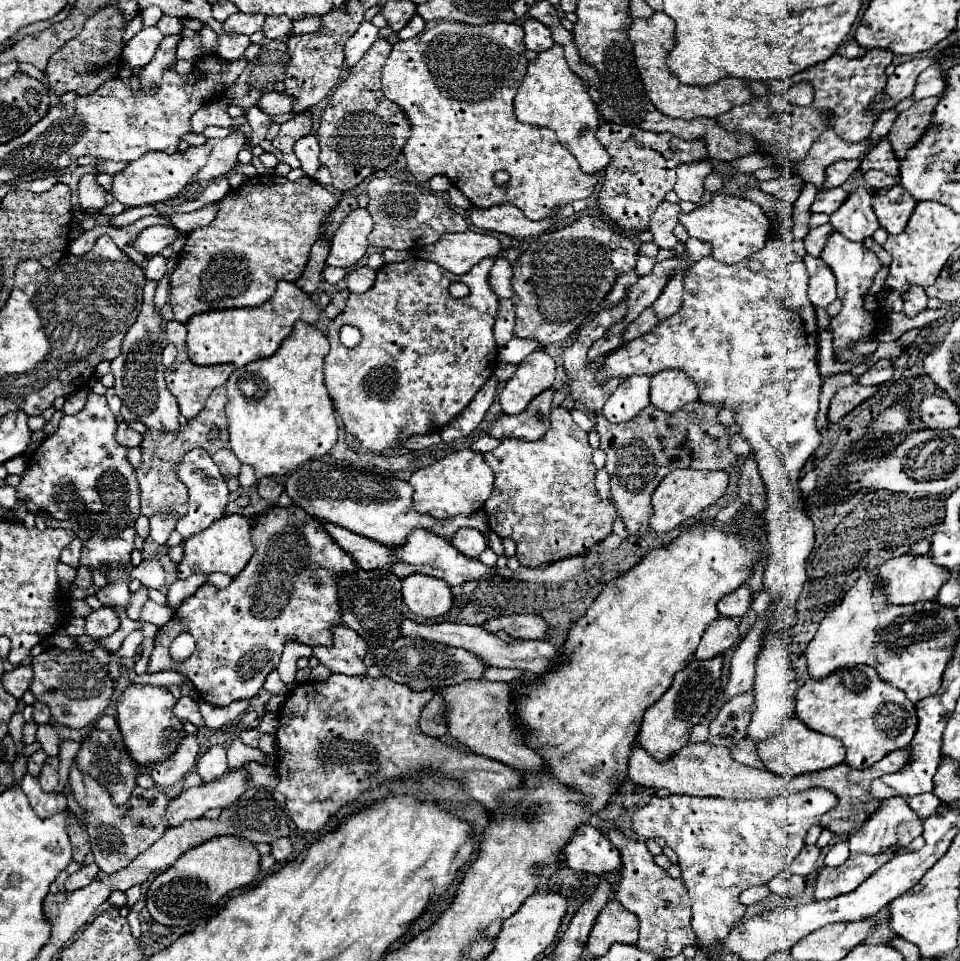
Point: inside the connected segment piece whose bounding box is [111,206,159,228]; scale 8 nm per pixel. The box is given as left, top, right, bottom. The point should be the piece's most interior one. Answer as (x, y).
(129, 215)

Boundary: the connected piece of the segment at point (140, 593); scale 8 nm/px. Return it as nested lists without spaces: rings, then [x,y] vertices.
[[[141,586],[141,588],[131,596],[131,600],[129,600],[127,616],[129,616],[131,620],[139,620],[141,608],[143,608],[143,604],[145,604],[147,600],[149,600],[149,596],[147,596],[147,588],[145,588],[145,586]]]

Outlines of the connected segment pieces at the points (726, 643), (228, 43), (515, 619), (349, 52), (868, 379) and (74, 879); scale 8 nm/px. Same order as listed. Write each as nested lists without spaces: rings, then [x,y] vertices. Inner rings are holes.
[[[719,616],[707,626],[707,630],[705,630],[703,638],[701,638],[701,644],[699,644],[697,652],[695,652],[695,658],[697,660],[715,658],[715,656],[727,652],[737,640],[739,640],[737,622],[733,618]]]
[[[219,30],[217,34],[221,34],[221,44],[219,44],[219,48],[217,48],[217,54],[221,56],[221,60],[225,60],[225,62],[235,62],[237,58],[241,58],[243,56],[243,52],[245,52],[245,48],[249,46],[249,36],[243,36],[243,42],[241,42],[241,38],[239,38],[239,42],[237,42],[237,36],[229,36],[229,40],[227,40],[227,36],[223,36],[223,32]]]
[[[513,614],[487,620],[483,622],[483,628],[491,634],[505,632],[517,640],[543,640],[549,626],[543,618],[535,614]]]
[[[369,20],[361,22],[357,34],[353,34],[353,38],[349,38],[349,42],[345,46],[345,62],[347,62],[347,66],[349,68],[355,66],[377,38],[379,38],[379,28],[375,24],[371,24]]]
[[[879,360],[859,378],[859,382],[881,386],[881,384],[889,382],[891,378],[893,378],[893,362],[891,360]]]
[[[89,864],[89,866],[81,868],[79,872],[71,874],[71,876],[65,880],[65,890],[67,890],[67,892],[73,892],[73,890],[79,890],[79,888],[87,886],[89,882],[93,882],[93,878],[97,878],[97,872],[99,872],[97,864]]]

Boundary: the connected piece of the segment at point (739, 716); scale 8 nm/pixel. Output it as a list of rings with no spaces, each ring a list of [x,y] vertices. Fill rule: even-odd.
[[[753,690],[731,698],[721,714],[709,724],[709,744],[733,748],[747,734],[747,724],[753,714]]]

